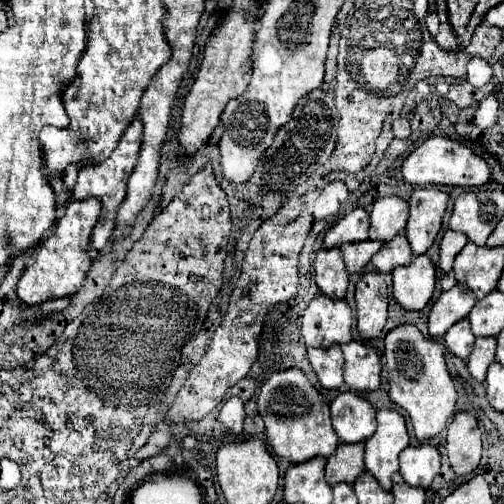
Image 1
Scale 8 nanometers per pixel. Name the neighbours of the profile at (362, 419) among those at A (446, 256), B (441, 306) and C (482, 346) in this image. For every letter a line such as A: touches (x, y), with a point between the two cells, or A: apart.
A: apart
B: apart
C: apart

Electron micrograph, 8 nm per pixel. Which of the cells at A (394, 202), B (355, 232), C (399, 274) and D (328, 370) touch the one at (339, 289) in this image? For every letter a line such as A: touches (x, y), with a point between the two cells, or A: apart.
A: apart
B: touches (330, 248)
C: apart
D: apart

